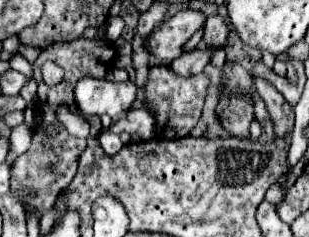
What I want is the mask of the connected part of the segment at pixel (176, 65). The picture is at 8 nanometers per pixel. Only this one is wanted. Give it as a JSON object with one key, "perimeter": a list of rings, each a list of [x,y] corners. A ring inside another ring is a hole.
{"perimeter":[[[203,47],[203,49],[195,49],[195,51],[187,51],[183,57],[175,59],[169,63],[169,69],[181,77],[191,77],[191,75],[199,75],[203,73],[205,65],[209,63],[211,53],[215,51],[215,47]]]}

